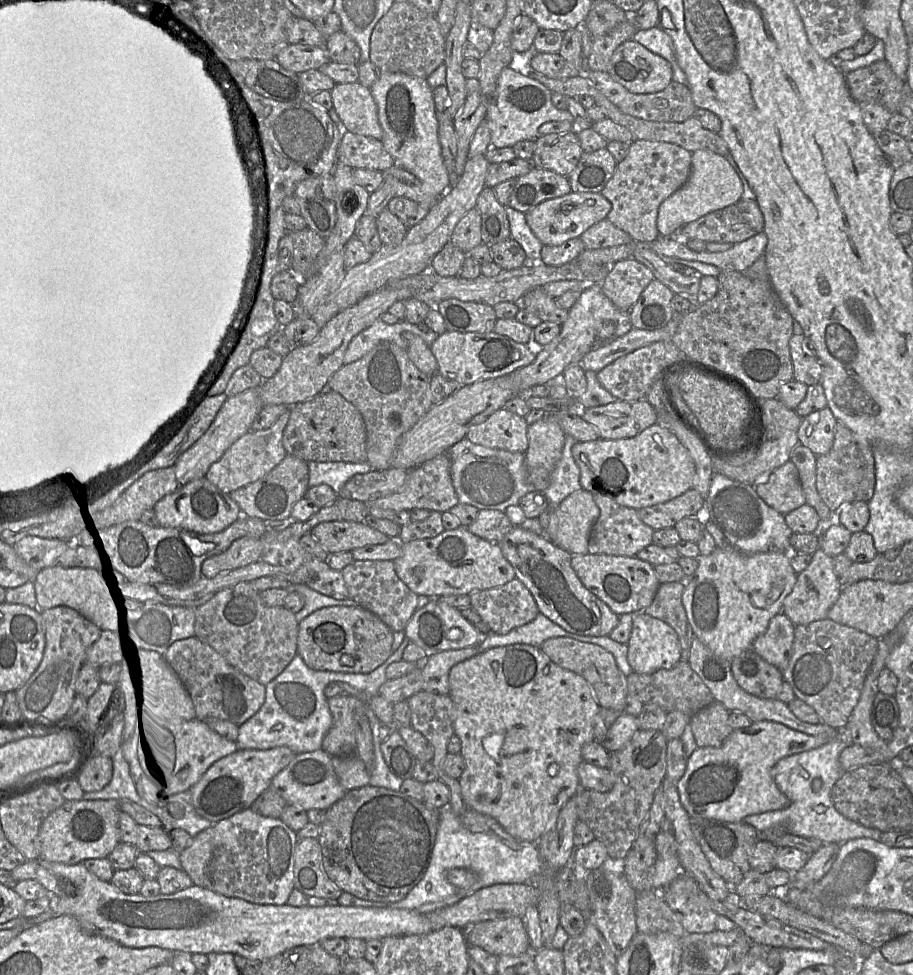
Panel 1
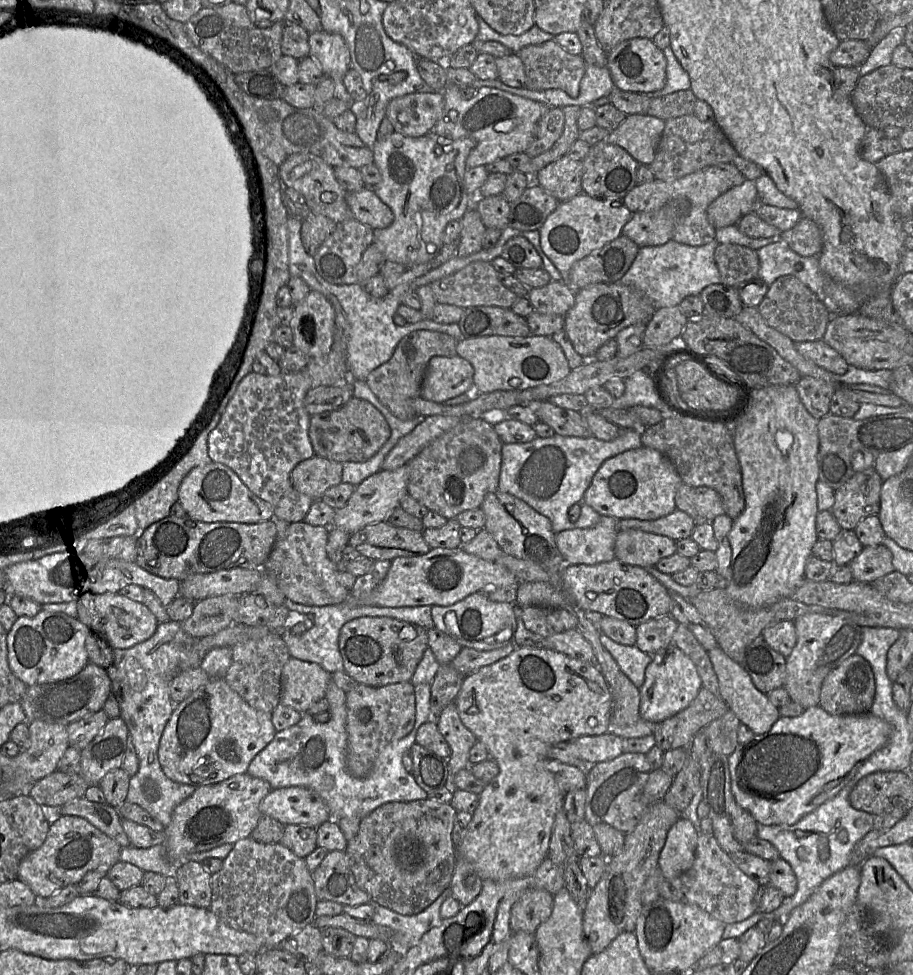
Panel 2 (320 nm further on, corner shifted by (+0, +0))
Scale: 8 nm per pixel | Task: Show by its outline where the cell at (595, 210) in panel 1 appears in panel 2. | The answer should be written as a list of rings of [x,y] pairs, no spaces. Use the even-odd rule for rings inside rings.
[[[584,192],[560,202],[539,230],[542,250],[559,270],[565,284],[570,285],[572,265],[622,235],[623,227],[632,218],[623,199],[592,197]]]

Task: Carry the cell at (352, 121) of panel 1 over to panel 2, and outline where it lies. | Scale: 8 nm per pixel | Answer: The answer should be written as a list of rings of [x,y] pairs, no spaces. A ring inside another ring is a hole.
[[[325,30],[309,34],[310,56],[320,65],[324,74],[335,80],[334,98],[346,103],[351,103],[352,97],[343,84],[343,77],[351,68],[351,56],[344,38],[337,33],[329,33]]]

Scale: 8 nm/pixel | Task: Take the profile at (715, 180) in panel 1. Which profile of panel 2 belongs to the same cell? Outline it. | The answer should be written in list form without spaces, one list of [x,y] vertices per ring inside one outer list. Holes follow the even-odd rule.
[[[746,179],[741,185],[730,188],[717,197],[707,208],[707,217],[710,223],[716,228],[735,225],[741,217],[753,212],[758,205],[758,191],[755,181]]]

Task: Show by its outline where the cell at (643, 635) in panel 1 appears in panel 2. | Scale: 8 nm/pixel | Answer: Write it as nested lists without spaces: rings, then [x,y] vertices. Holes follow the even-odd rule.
[[[673,645],[663,652],[652,655],[652,661],[645,670],[645,680],[639,688],[640,716],[646,721],[660,723],[685,709],[695,699],[701,688],[701,679],[695,665],[683,651]]]

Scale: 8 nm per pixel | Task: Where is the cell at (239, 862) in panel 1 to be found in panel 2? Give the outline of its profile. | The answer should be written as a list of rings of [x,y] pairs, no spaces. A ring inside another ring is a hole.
[[[251,836],[237,841],[228,856],[223,859],[222,868],[211,875],[210,883],[210,910],[228,926],[261,937],[265,948],[278,948],[289,936],[309,924],[314,924],[318,899],[312,873],[307,868],[305,859],[296,856],[280,842],[265,844]]]

